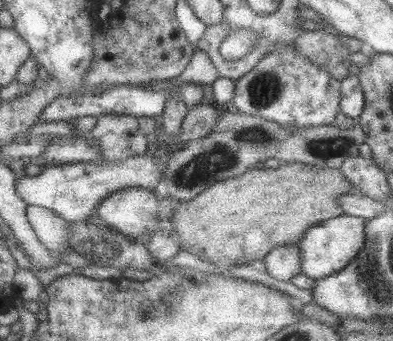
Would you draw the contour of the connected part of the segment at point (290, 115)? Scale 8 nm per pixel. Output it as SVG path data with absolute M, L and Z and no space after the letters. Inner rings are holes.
M278 43L253 71L236 81L235 98L230 105L239 112L264 117L291 129L335 125L341 113L342 87L342 80L332 78L330 73L298 53L295 44Z

